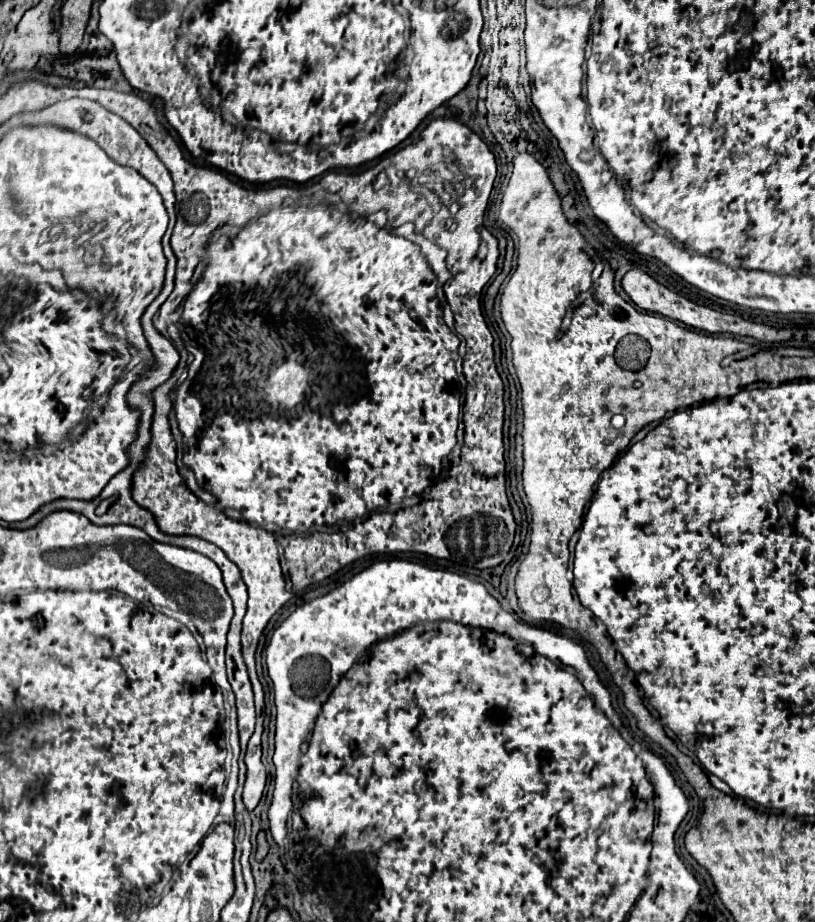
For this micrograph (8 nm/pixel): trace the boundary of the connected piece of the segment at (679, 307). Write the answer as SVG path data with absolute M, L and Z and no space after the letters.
M630 270L622 280L622 288L634 300L634 304L640 306L642 310L656 312L656 314L662 314L662 316L672 318L672 320L680 320L686 326L692 326L692 328L698 328L698 330L704 330L704 332L710 332L710 334L726 334L728 332L728 334L738 334L738 336L752 336L752 338L758 338L758 340L764 340L764 342L782 342L782 340L792 338L792 336L788 336L786 330L770 328L770 326L764 326L764 324L754 324L754 322L740 320L740 318L734 318L730 314L716 312L712 308L694 304L688 298L668 290L666 286L662 286L660 282L656 282L650 274L646 274L642 270Z

